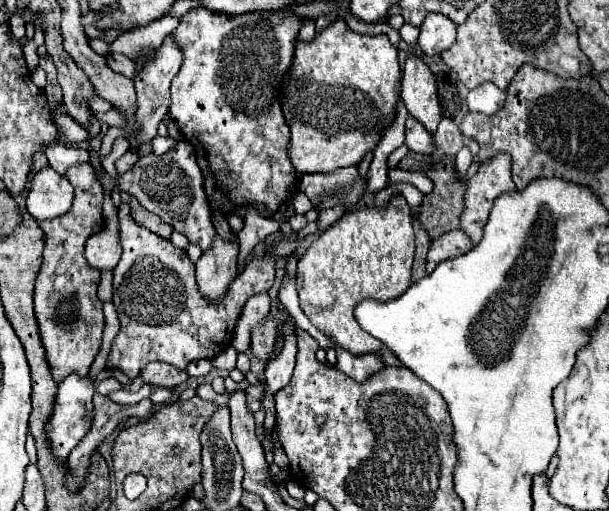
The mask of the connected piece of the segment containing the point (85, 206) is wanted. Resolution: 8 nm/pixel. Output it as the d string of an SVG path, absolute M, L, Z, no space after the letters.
M90 164L68 168L66 178L74 186L74 202L64 216L40 222L40 228L44 230L46 248L34 292L34 310L36 310L40 340L44 344L52 376L58 384L68 374L78 374L78 376L88 374L100 350L102 332L104 332L102 302L96 296L100 272L92 268L84 258L86 240L104 228L102 220L104 190L96 180L94 168Z

